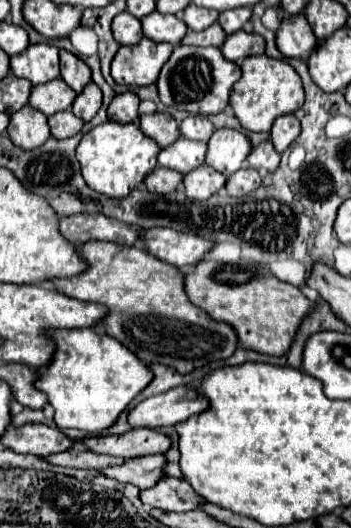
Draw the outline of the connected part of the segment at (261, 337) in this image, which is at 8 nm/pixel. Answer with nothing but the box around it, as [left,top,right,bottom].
[185,261,315,357]

